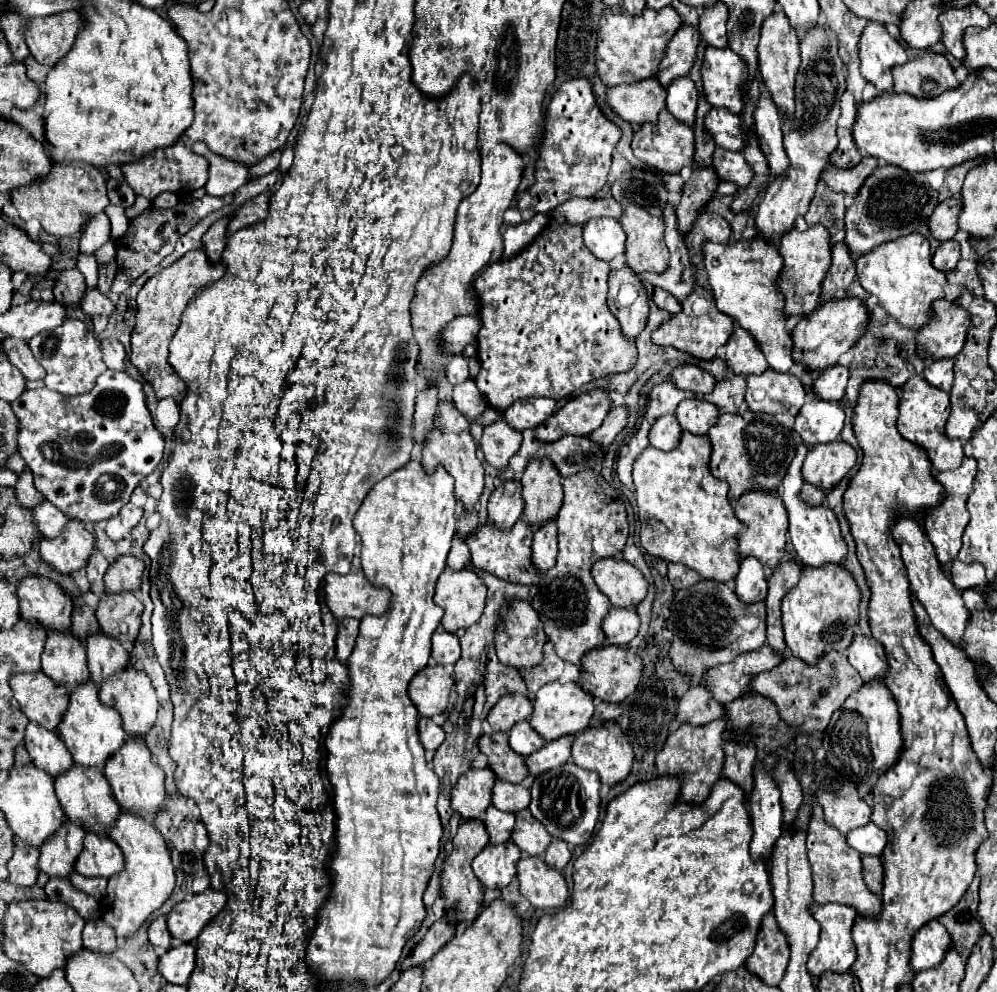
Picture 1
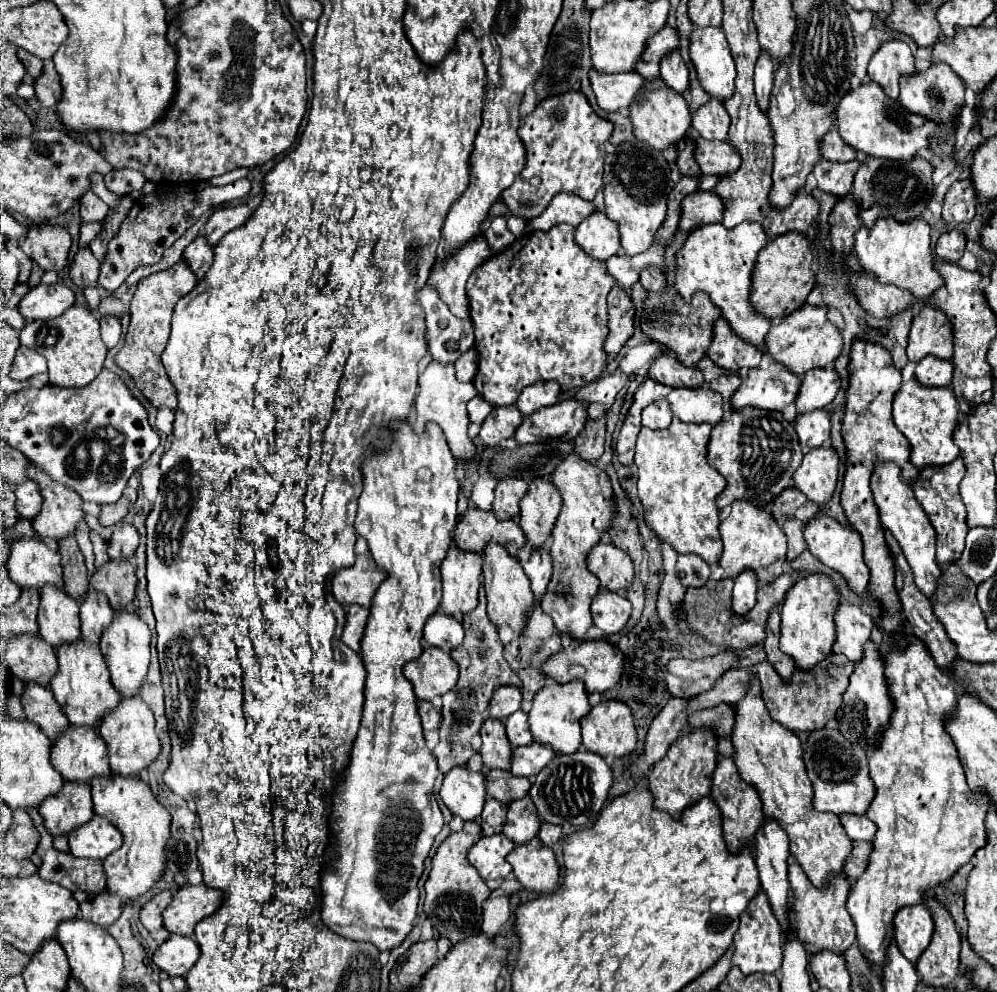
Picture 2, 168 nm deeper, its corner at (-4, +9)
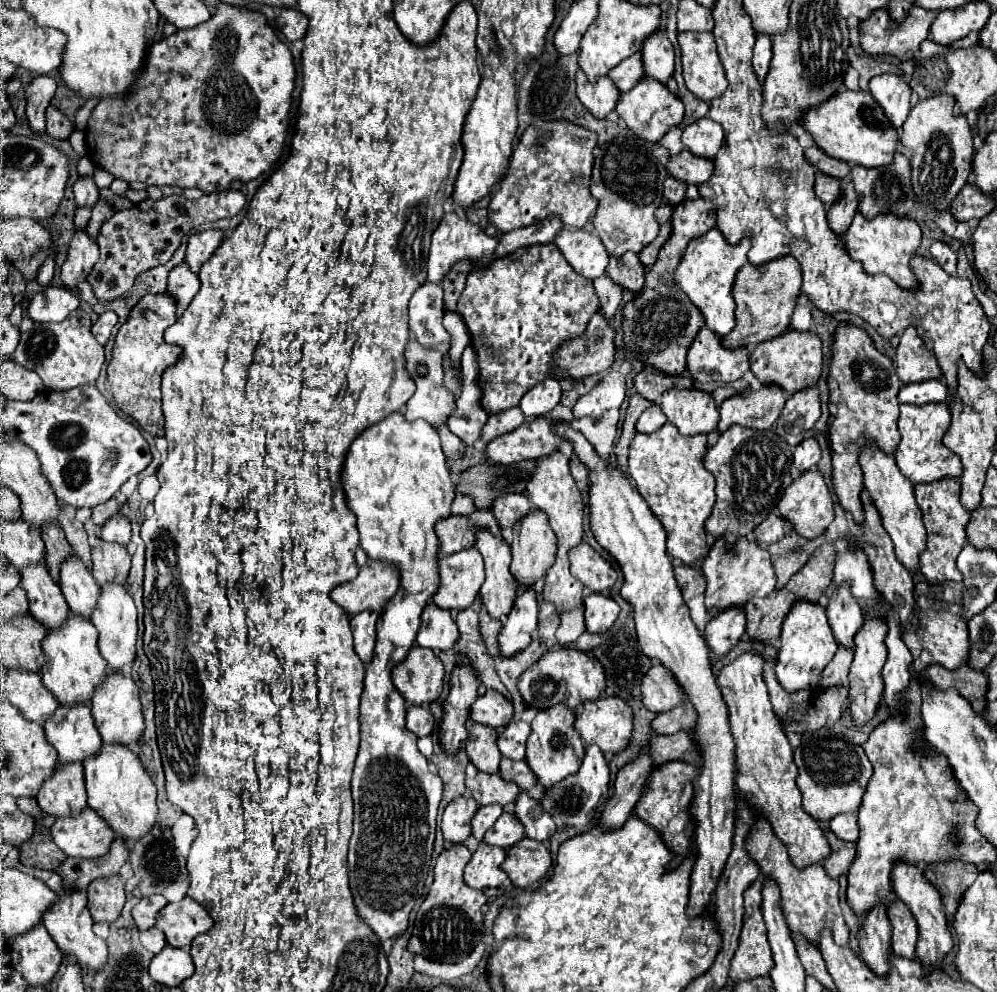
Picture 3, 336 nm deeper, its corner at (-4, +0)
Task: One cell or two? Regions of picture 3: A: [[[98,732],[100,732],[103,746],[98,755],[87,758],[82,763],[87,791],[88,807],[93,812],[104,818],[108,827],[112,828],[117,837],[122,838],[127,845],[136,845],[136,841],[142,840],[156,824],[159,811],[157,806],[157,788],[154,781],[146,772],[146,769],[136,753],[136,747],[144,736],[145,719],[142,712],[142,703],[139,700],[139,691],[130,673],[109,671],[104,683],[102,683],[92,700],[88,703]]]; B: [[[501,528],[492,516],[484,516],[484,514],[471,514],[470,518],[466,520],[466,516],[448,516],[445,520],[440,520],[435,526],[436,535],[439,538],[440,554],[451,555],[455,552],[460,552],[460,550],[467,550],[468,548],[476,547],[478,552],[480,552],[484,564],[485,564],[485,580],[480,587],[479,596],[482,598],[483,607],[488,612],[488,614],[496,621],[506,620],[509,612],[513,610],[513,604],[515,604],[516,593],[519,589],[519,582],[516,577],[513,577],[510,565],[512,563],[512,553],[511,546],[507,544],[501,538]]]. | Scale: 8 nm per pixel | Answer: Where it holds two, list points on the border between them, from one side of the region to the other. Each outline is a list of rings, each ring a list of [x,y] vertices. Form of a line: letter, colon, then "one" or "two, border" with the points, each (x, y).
A: two, border (103, 745), (119, 744), (130, 746), (135, 750)
B: two, border (500, 537), (493, 535), (486, 528), (481, 528), (475, 534), (475, 546)

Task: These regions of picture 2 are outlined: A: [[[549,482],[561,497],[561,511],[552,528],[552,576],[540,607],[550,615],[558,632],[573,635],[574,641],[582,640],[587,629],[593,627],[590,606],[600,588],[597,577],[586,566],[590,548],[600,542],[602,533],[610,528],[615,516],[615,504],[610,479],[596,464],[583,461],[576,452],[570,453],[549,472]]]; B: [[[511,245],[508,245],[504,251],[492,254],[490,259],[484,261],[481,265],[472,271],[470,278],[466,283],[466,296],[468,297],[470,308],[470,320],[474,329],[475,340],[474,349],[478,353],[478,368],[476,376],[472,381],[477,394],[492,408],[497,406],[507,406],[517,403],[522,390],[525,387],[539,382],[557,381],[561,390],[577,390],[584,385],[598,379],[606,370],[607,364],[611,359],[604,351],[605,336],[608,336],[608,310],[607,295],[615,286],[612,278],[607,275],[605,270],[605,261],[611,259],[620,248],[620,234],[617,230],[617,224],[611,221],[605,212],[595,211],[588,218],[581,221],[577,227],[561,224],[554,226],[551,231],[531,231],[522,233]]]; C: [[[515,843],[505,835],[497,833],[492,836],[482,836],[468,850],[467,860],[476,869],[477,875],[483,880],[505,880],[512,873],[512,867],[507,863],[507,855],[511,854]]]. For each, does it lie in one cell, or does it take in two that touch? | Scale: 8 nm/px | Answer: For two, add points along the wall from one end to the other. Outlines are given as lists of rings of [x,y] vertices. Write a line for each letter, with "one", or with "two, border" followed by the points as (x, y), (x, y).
A: one
B: two, border (575, 228), (573, 230), (575, 244), (590, 257), (604, 261)
C: one

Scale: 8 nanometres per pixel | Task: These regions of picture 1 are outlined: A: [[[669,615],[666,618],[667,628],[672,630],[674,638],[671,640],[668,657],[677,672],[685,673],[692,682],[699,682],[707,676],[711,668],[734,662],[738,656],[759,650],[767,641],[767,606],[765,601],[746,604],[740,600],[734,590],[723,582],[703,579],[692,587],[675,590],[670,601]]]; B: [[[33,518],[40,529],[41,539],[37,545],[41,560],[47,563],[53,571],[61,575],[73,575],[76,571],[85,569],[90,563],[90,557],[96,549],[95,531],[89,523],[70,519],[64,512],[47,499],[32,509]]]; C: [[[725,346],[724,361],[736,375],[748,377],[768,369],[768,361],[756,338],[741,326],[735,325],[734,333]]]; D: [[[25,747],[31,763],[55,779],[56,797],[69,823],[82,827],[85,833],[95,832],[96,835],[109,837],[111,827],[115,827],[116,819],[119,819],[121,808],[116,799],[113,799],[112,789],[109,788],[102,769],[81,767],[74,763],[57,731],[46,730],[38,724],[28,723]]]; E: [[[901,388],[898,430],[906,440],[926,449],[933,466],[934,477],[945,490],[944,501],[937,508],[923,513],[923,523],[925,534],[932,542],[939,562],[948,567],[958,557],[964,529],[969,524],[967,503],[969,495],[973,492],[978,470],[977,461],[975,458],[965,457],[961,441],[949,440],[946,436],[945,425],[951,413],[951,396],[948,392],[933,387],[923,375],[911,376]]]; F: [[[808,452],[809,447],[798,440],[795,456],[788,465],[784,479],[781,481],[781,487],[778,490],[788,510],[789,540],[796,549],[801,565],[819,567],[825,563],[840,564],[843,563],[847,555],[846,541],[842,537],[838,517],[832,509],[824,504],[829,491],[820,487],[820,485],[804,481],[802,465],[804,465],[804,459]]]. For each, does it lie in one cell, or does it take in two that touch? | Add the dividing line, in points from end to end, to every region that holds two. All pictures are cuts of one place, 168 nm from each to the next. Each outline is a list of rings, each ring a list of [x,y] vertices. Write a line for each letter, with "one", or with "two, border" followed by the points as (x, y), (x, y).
A: one
B: two, border (71, 519), (66, 525), (66, 529), (60, 535), (51, 538), (41, 537)
C: one
D: two, border (75, 763), (68, 771), (65, 771), (55, 779)
E: two, border (965, 457), (958, 467), (933, 471)
F: two, border (805, 482), (800, 488), (800, 496), (814, 505), (823, 504)

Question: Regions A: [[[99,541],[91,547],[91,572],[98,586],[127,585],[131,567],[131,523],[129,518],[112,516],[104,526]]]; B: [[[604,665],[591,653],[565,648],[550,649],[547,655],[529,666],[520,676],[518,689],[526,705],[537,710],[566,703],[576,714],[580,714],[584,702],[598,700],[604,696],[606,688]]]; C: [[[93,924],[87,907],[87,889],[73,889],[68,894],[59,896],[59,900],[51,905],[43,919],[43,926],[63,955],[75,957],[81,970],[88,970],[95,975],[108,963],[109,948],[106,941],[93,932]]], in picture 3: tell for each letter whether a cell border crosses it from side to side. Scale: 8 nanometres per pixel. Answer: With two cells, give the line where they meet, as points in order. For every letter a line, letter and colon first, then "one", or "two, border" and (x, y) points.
A: two, border (99, 539), (109, 543), (117, 543), (128, 548)
B: one
C: one

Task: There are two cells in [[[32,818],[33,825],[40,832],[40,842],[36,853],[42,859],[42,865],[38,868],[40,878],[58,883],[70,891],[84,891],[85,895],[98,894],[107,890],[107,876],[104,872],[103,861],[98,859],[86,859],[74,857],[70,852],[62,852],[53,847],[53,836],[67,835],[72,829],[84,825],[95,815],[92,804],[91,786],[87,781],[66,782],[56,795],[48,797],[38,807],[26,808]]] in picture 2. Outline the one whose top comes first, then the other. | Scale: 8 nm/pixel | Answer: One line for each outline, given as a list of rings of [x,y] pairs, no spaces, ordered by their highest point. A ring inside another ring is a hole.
[[[64,781],[56,795],[40,803],[38,811],[51,836],[67,835],[95,815],[90,783]]]
[[[38,807],[26,808],[28,815],[32,818],[33,825],[40,832],[40,842],[36,853],[42,859],[42,865],[38,868],[40,878],[50,881],[51,883],[58,883],[65,889],[70,891],[84,891],[85,895],[98,894],[107,890],[107,876],[104,872],[103,861],[98,859],[86,859],[81,857],[74,857],[70,852],[62,852],[53,847],[53,836],[46,830],[44,826],[44,818],[40,815]]]

